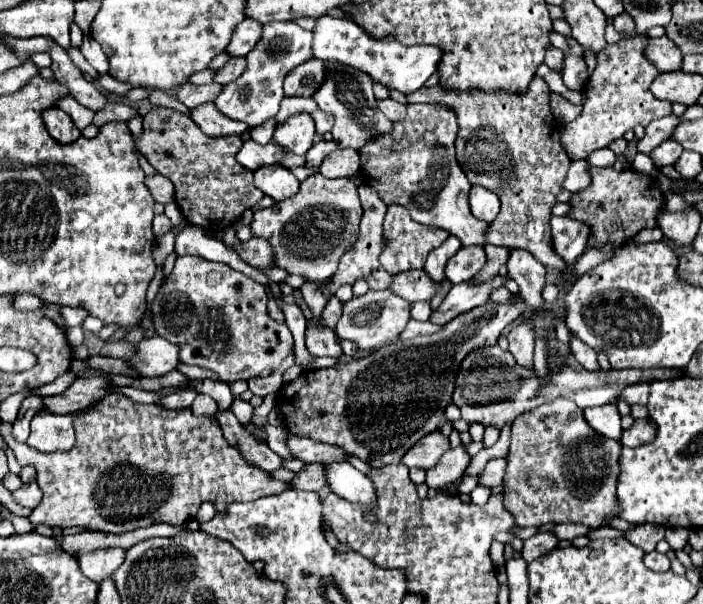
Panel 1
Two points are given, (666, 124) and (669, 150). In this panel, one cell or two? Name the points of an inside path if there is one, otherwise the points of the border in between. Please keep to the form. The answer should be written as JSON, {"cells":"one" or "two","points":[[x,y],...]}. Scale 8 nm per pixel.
{"cells":"two","points":[[651,156],[652,151],[656,147],[658,147],[660,143],[663,143],[664,141],[666,141],[666,139],[669,139],[672,136]]}

